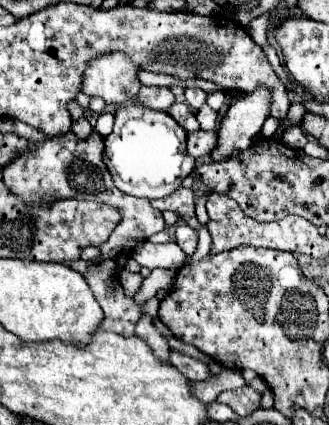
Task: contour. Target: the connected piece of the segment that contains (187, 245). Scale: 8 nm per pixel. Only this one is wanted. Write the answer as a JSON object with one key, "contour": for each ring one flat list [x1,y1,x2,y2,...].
{"contour":[[188,224,176,226,176,242,178,242,178,246,180,246,188,256,192,256,192,254,196,252,198,234,196,234,196,230,190,228]]}

